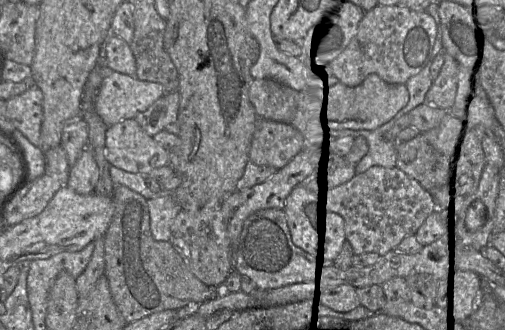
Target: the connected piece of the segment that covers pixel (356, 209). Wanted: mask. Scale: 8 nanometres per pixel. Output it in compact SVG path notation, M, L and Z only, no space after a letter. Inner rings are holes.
M373 166L363 173L356 174L339 190L325 190L325 199L330 199L334 209L343 215L344 234L356 255L377 253L381 256L392 251L407 236L414 235L425 219L436 209L430 192L426 191L415 179L399 168Z

